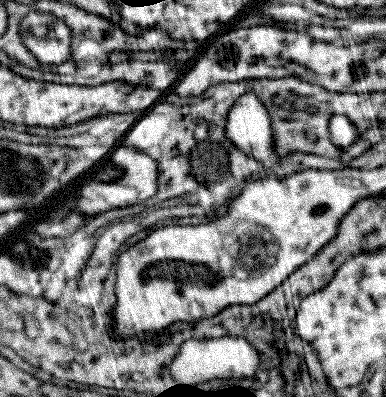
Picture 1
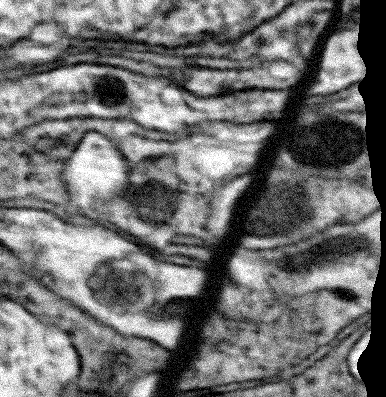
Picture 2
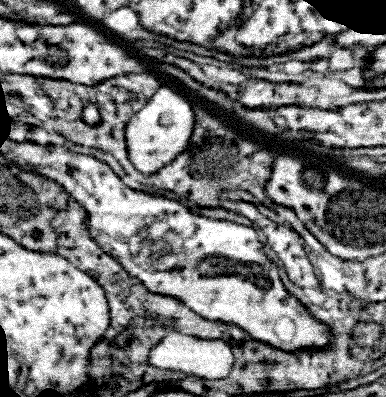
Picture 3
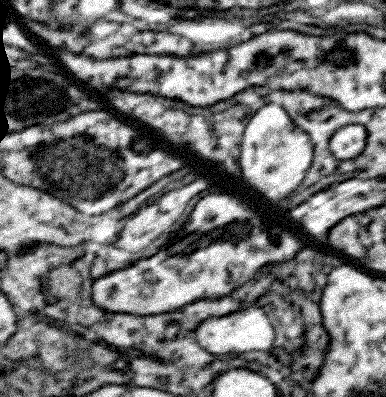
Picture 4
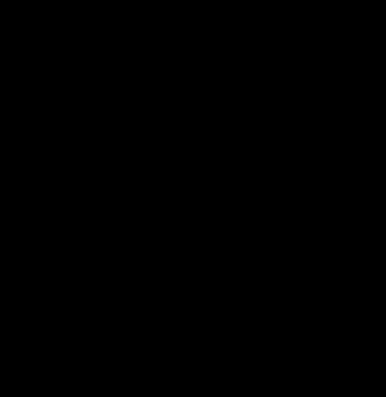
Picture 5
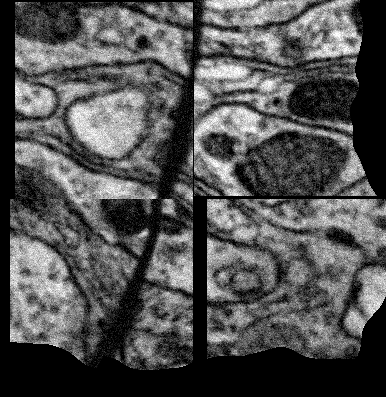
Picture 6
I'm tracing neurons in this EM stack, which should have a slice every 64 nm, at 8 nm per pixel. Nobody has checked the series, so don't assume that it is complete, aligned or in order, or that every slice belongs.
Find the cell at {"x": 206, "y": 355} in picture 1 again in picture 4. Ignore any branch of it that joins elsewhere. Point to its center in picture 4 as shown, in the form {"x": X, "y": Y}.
{"x": 248, "y": 331}

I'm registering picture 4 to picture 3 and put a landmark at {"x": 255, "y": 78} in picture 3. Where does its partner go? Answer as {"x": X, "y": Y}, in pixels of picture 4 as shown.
{"x": 179, "y": 29}

